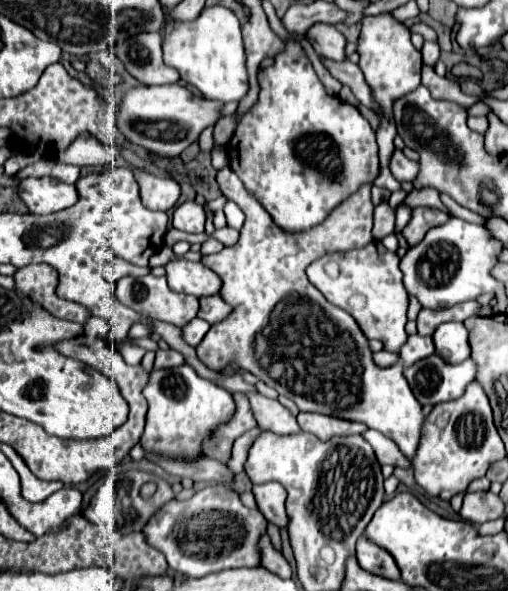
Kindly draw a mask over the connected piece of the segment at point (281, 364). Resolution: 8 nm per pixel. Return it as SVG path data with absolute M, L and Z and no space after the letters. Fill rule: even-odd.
M229 167L217 173L217 183L223 195L245 213L245 223L233 247L225 247L215 255L203 255L201 259L205 267L221 277L221 297L233 305L233 313L225 323L213 325L207 331L197 345L197 357L215 371L235 363L273 387L279 395L293 399L301 411L365 423L369 429L391 437L401 453L413 459L425 417L403 379L403 367L399 363L391 367L375 365L369 341L355 319L331 305L305 275L307 265L327 251L347 251L371 243L373 183L361 185L323 223L301 233L287 233L277 227ZM305 305L315 305L313 315L317 315L307 329ZM305 335L311 341L309 345L305 345Z

